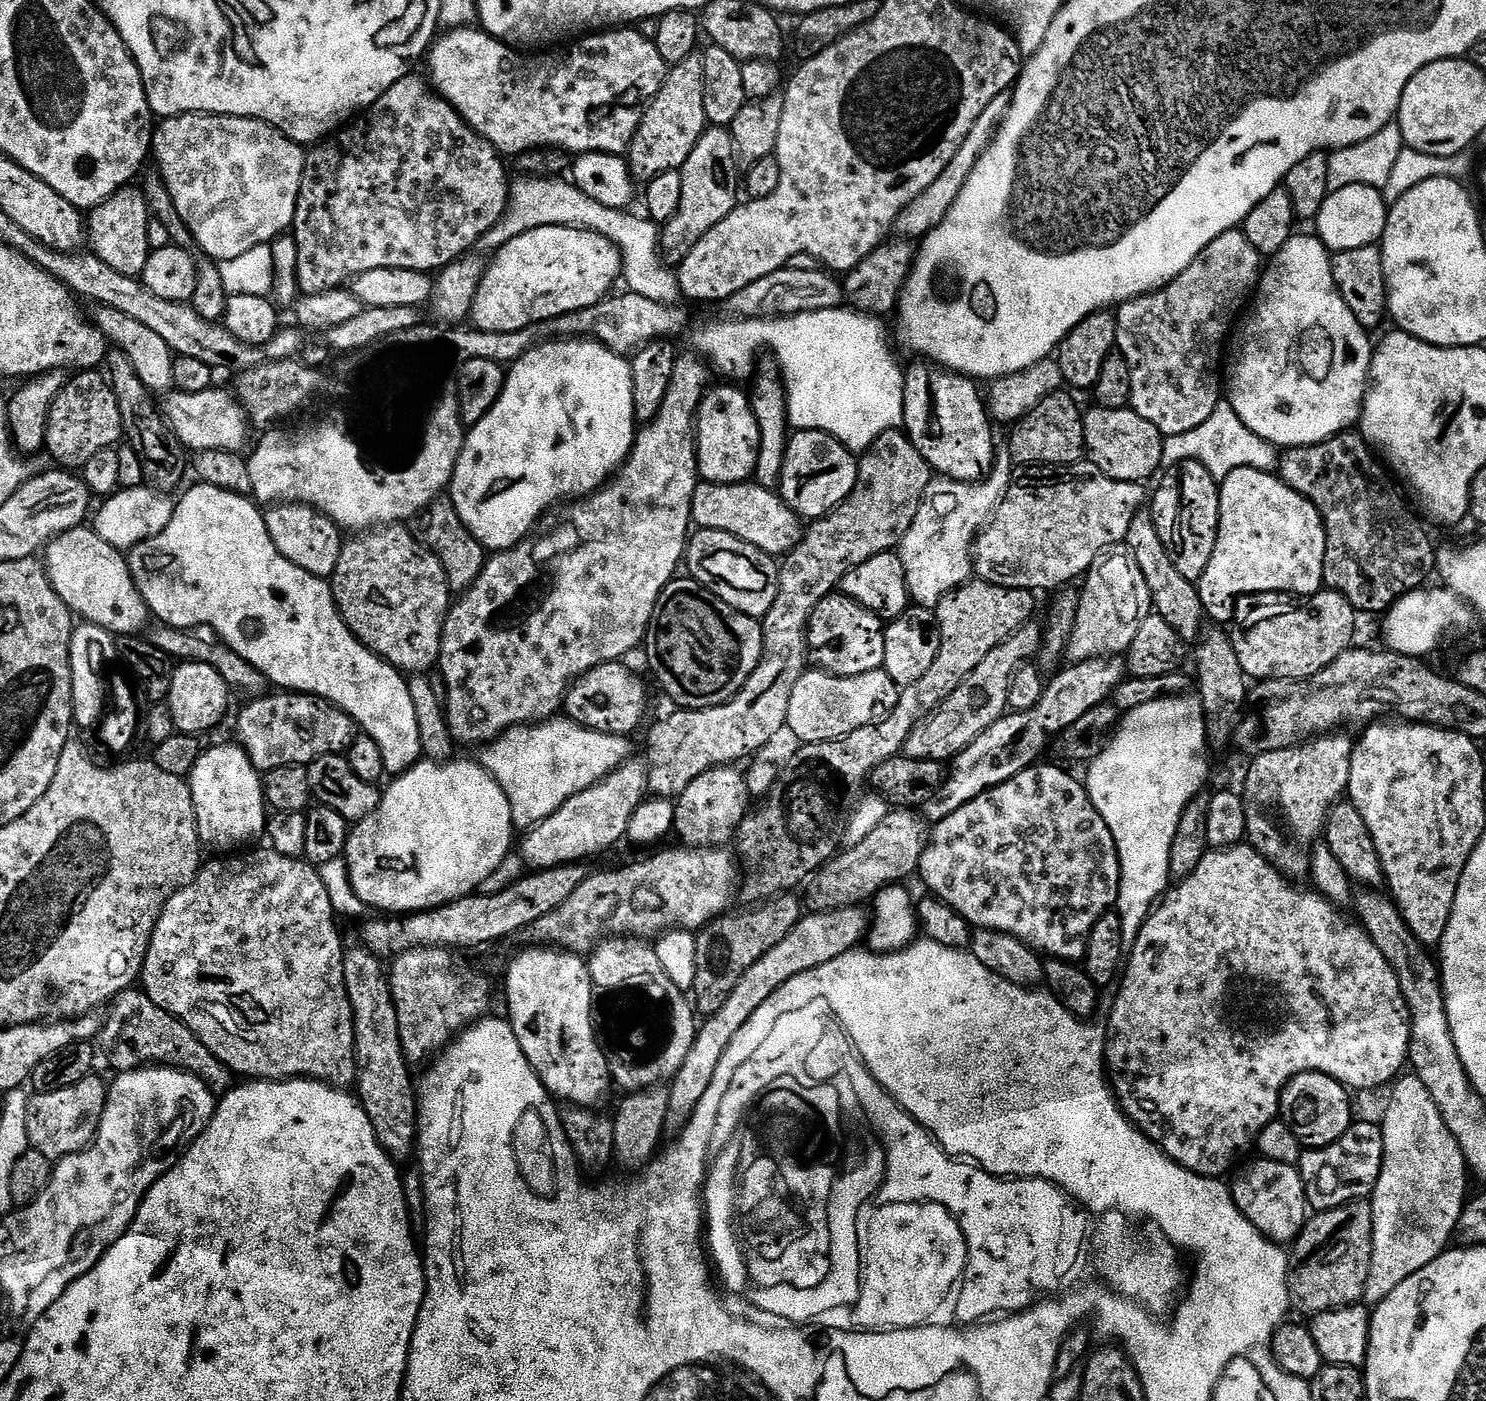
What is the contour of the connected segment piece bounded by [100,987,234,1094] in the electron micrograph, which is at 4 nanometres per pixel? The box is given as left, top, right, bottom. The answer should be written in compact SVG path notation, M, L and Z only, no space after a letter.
M135 987L124 989L111 1001L107 1009L108 1021L100 1032L100 1048L108 1055L116 1070L129 1067L128 1056L140 1066L156 1065L165 1068L179 1068L196 1076L214 1094L223 1094L233 1087L234 1073L217 1056L210 1054L206 1046L180 1020L175 1020L169 1012L162 1010L144 993Z

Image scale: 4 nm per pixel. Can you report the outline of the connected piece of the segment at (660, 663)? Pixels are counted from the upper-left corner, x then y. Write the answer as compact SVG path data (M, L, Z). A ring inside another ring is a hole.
M673 578L656 599L642 653L661 690L676 703L673 705L677 709L713 708L733 700L744 687L738 680L744 640L740 634L734 636L724 622L724 614L732 609L730 605L713 602L695 580L680 579Z

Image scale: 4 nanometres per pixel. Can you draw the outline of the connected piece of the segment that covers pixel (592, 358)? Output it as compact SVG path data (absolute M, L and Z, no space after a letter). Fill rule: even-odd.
M591 338L553 340L547 344L537 344L510 364L504 378L504 391L500 393L495 406L480 421L471 425L470 431L465 435L464 448L456 459L456 469L450 485L452 508L468 533L486 550L512 548L531 533L528 531L535 526L536 519L547 508L554 507L559 500L572 502L577 498L587 498L597 491L627 461L628 455L632 453L632 443L636 440L637 431L638 421L632 397L632 365L623 355L612 352Z

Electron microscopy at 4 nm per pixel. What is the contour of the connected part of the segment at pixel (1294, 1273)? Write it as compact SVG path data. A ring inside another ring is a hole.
M1371 1203L1343 1204L1317 1211L1315 1215L1305 1223L1290 1248L1288 1299L1291 1307L1315 1314L1359 1305L1372 1257ZM1310 1252L1314 1252L1314 1258L1304 1258L1310 1256Z

